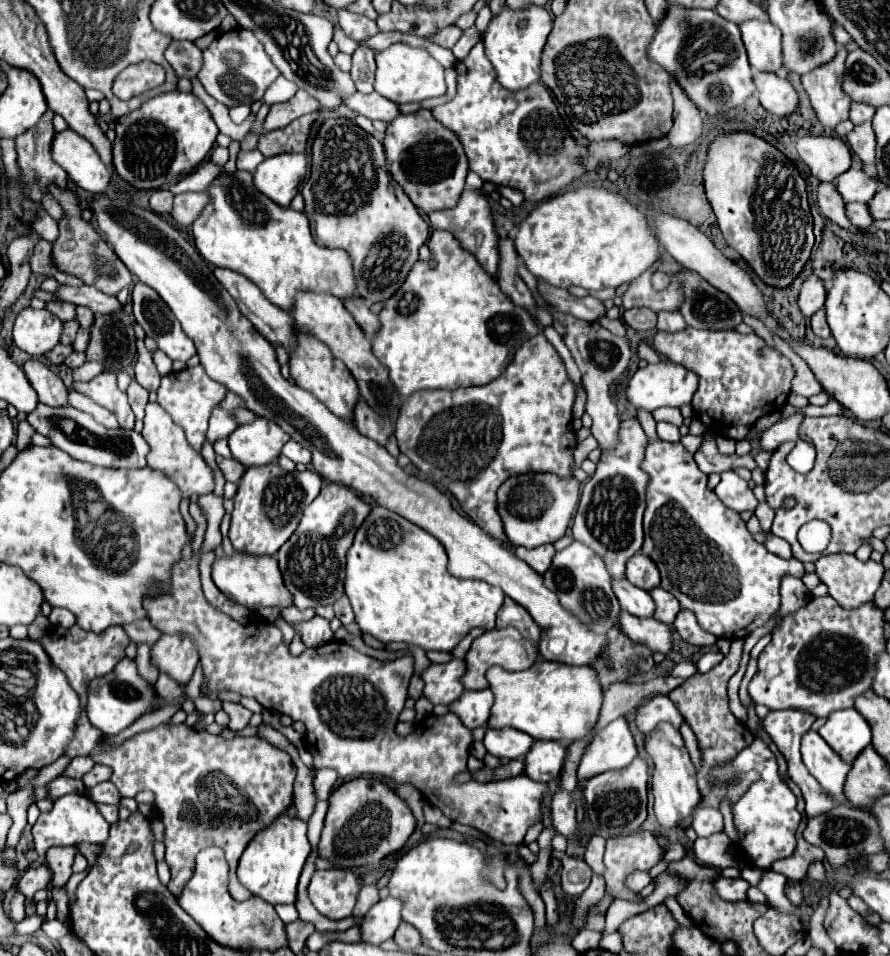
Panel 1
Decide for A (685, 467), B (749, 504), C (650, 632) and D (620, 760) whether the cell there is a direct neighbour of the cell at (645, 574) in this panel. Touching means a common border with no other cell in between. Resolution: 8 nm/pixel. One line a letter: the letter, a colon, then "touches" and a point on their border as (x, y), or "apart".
A: touches (655, 565)
B: apart
C: apart
D: apart

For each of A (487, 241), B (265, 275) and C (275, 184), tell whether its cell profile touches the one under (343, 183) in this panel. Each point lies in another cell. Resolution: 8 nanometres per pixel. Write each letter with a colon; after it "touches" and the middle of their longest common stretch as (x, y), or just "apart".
A: touches (427, 220)
B: touches (332, 248)
C: touches (307, 175)

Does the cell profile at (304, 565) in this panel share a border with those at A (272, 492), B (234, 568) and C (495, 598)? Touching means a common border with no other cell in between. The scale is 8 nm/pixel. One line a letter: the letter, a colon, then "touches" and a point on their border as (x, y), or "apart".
A: touches (301, 517)
B: touches (283, 579)
C: touches (349, 547)

